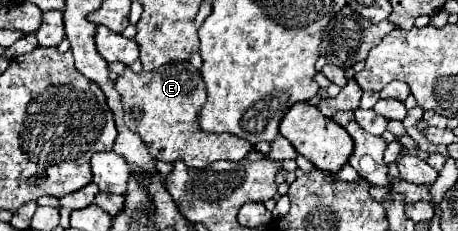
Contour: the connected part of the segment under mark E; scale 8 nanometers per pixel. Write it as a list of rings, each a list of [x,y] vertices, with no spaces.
[[[172,61],[152,73],[134,73],[132,69],[124,69],[116,79],[116,91],[122,97],[126,125],[142,137],[156,161],[174,163],[182,159],[188,167],[202,169],[218,159],[240,161],[252,149],[252,145],[240,137],[232,137],[230,133],[214,135],[198,127],[196,113],[206,101],[206,89],[200,71],[188,61]]]

